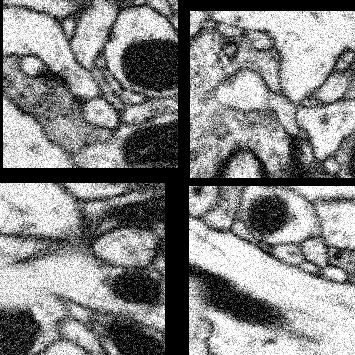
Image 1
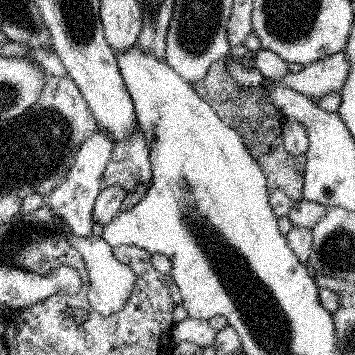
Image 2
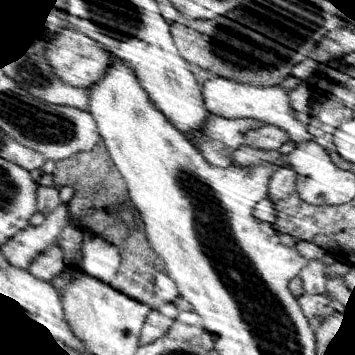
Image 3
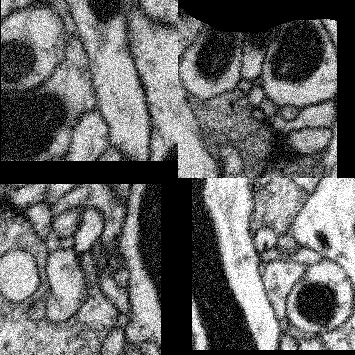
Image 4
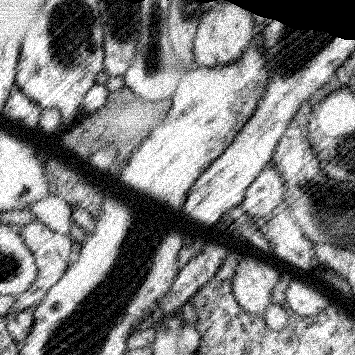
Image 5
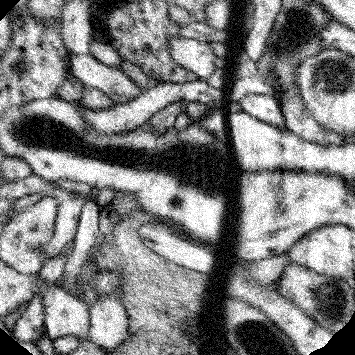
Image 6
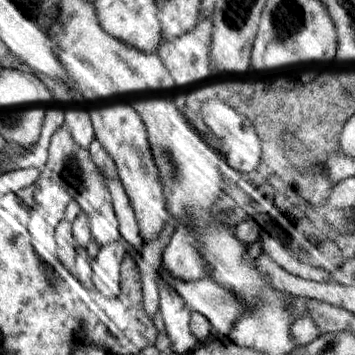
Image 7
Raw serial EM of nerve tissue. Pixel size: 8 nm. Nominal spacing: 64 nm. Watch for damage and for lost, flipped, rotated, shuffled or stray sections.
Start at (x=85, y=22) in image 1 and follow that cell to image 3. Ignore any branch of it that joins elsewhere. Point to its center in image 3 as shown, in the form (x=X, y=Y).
(x=28, y=244)

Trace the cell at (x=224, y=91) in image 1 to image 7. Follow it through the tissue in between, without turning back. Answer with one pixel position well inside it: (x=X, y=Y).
(x=105, y=273)

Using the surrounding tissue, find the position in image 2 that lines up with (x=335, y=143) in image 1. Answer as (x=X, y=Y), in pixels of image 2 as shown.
(x=58, y=191)

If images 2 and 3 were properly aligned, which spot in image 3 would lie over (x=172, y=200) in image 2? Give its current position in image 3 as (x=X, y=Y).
(x=205, y=185)

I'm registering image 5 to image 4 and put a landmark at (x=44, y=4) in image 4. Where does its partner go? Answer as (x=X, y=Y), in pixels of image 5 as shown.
(x=343, y=91)

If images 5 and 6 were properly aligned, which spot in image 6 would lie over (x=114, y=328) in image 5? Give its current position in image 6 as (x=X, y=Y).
(x=86, y=129)

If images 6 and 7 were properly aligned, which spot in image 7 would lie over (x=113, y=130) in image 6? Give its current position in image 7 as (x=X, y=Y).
(x=210, y=293)

